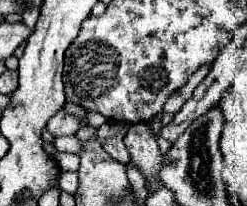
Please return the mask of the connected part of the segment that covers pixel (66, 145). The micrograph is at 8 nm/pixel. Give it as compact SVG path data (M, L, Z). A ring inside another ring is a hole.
M75 135L73 137L59 137L59 139L55 139L55 149L57 151L67 151L67 153L79 153L81 143Z

